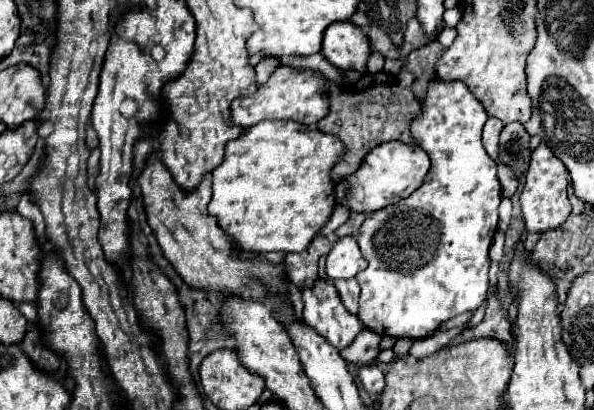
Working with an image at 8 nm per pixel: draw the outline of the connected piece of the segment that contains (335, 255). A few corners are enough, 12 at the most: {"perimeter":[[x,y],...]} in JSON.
{"perimeter":[[341,237],[327,255],[331,279],[351,279],[365,269],[353,237]]}

